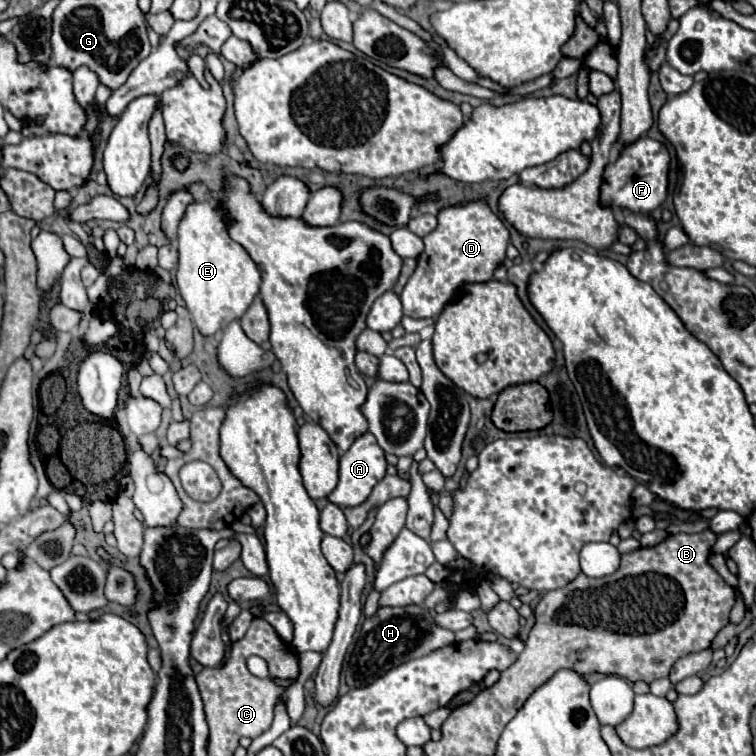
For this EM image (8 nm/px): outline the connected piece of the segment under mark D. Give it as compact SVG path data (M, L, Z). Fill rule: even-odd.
M485 200L441 208L437 220L435 232L423 238L425 250L419 254L417 268L401 292L403 314L411 318L437 318L463 284L491 280L509 246L507 226Z

